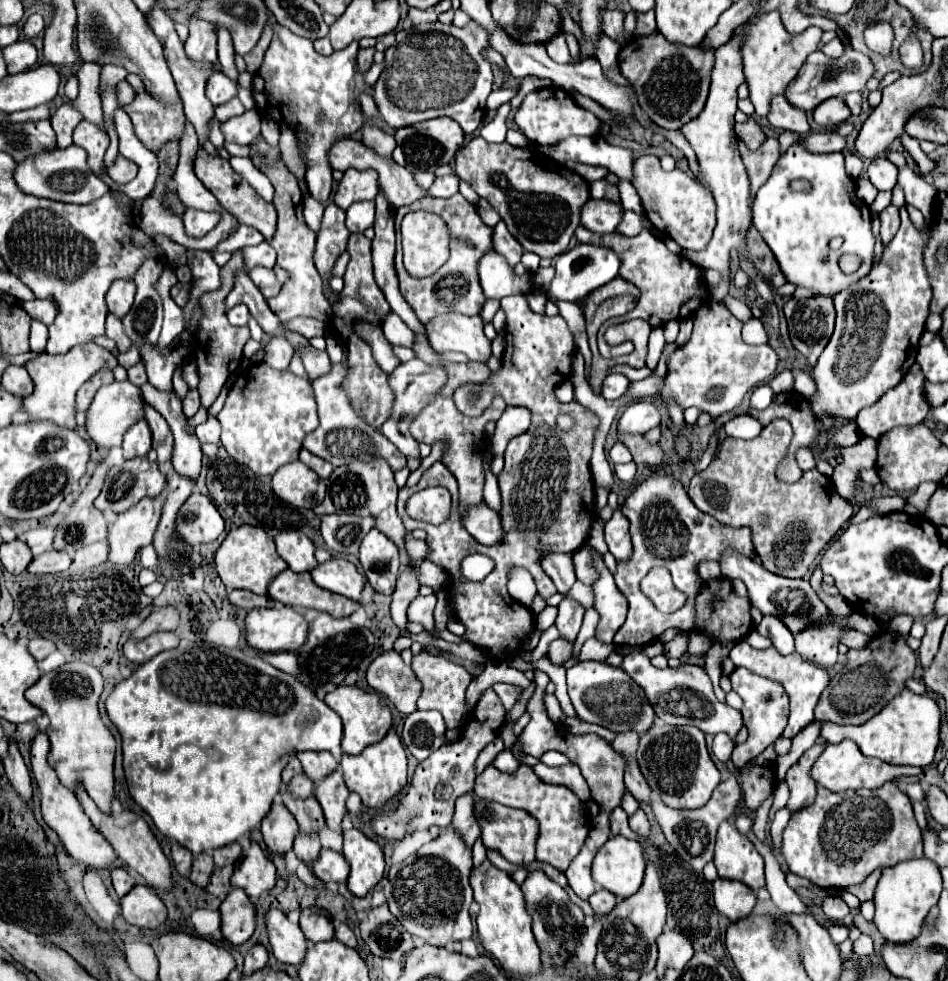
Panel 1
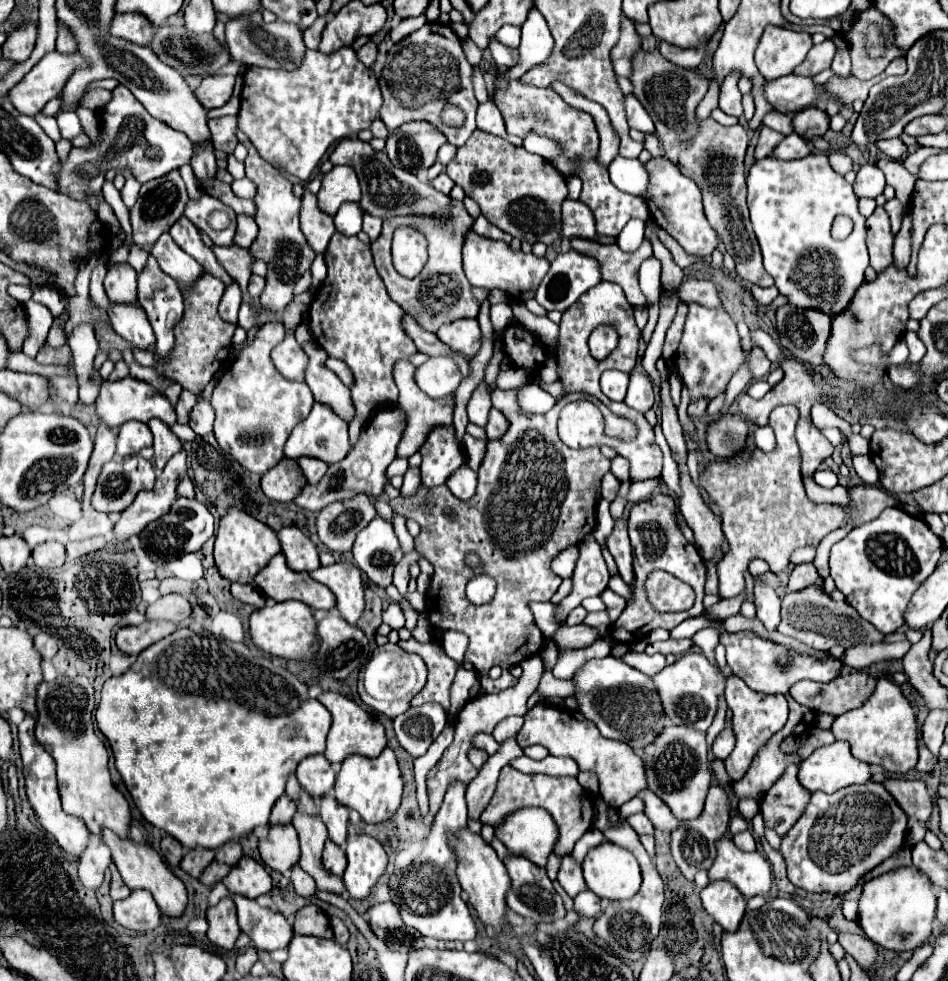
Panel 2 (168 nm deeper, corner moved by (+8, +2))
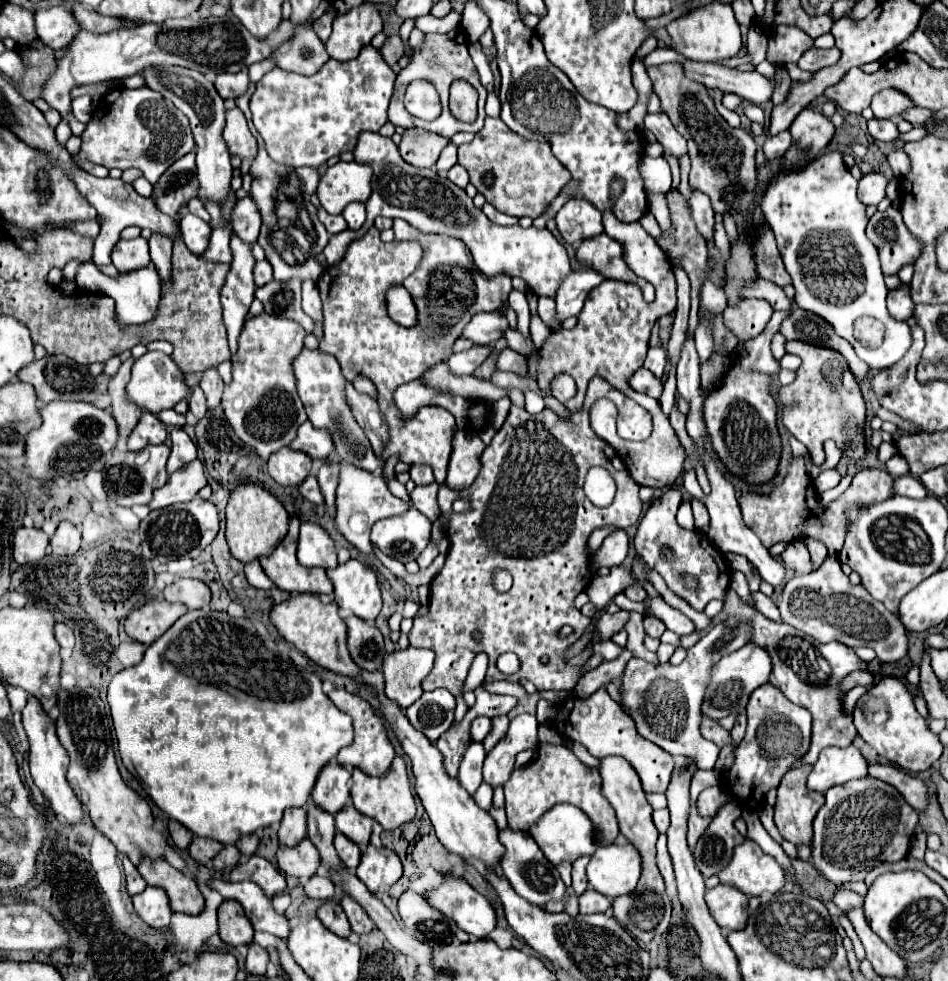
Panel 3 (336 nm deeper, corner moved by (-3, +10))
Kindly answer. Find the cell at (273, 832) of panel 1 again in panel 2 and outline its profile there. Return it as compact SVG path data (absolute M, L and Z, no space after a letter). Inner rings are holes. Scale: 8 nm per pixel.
M288 824L288 828L270 828L268 838L260 840L258 850L266 866L280 874L288 872L300 860L298 834L294 826Z

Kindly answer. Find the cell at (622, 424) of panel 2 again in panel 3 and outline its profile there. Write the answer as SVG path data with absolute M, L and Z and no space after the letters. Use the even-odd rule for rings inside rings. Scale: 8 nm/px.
M599 376L593 377L585 395L582 410L579 412L569 412L567 418L555 414L553 410L545 410L541 414L529 414L525 408L519 408L511 404L507 422L515 428L515 432L499 432L503 434L501 440L491 440L491 444L485 448L481 462L483 470L477 476L477 480L461 490L452 490L445 484L439 484L439 506L441 514L447 518L447 540L449 540L449 552L443 570L433 578L431 582L431 604L429 604L429 614L423 618L415 618L415 624L409 632L411 646L415 648L431 648L435 652L435 666L431 674L423 680L425 690L437 690L437 688L447 688L453 696L459 696L463 690L463 682L467 678L471 660L475 658L477 652L485 652L489 656L489 672L487 672L487 682L493 680L509 680L509 682L519 682L521 678L529 680L535 684L535 688L541 690L573 690L577 672L585 664L585 660L591 656L591 650L587 648L573 660L563 664L563 652L579 640L579 636L585 632L589 626L591 618L583 616L579 610L573 606L573 598L583 592L591 580L591 570L589 570L589 554L587 554L587 538L595 528L603 526L615 526L615 528L627 528L631 524L637 524L641 516L643 502L639 498L639 484L631 480L627 472L617 472L609 458L605 456L603 448L607 446L601 438L590 427L589 410L591 406L600 398L600 394L608 393L619 408L619 418L617 418L617 432L625 440L645 440L652 432L652 416L641 408L639 404L623 396L619 390L615 390L607 381ZM591 466L603 466L611 472L611 476L617 482L617 494L611 506L607 508L597 508L593 506L587 496L583 494L583 480L585 474ZM459 496L471 500L471 512L467 514L455 514L452 504ZM495 566L503 566L505 570L511 572L513 576L513 586L509 592L501 594L491 586L491 572ZM569 624L573 626L573 634L561 638L559 630ZM479 630L483 634L481 642L475 642L471 638L471 632ZM503 652L515 652L521 660L521 670L513 676L505 676L497 672L497 658ZM541 656L549 656L549 664L541 664Z

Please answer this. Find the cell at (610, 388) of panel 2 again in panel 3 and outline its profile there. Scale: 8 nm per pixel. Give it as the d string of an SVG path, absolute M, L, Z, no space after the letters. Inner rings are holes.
M639 368L631 378L629 378L629 386L635 390L635 392L643 392L651 398L659 398L661 392L663 392L663 384L661 380L657 380L647 368Z

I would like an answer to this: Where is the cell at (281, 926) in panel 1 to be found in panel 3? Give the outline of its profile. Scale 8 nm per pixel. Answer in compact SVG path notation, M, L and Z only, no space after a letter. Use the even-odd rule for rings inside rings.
M213 880L209 884L215 888L223 898L233 898L241 902L247 918L251 920L255 930L269 932L277 938L287 938L291 932L289 920L285 914L277 912L271 904L271 898L265 896L265 892L255 882L225 882L225 880Z

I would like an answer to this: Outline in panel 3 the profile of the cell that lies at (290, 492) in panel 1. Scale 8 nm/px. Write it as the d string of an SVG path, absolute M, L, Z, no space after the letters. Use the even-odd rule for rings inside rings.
M283 448L269 458L269 476L281 486L299 486L311 468L311 458L305 452L293 448Z

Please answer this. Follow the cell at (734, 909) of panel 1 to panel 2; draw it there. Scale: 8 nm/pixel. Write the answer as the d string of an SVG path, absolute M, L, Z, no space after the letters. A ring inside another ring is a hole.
M726 880L710 882L702 892L704 910L718 922L726 932L736 932L746 910L746 900L738 888Z

